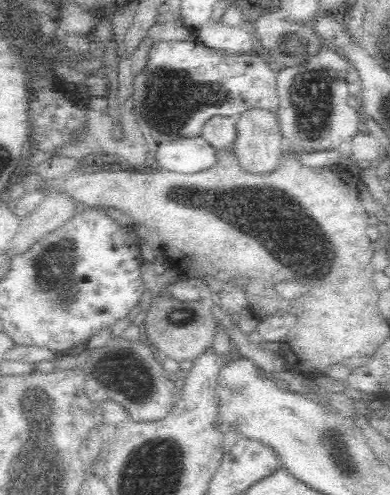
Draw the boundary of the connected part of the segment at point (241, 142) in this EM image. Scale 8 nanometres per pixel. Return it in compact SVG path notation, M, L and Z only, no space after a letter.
M248 110L236 119L238 136L232 152L248 174L270 174L284 154L276 116L262 110Z

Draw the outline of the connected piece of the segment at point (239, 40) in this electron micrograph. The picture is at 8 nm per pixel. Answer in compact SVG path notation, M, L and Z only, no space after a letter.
M204 23L204 26L198 28L198 42L209 46L210 48L220 48L222 50L237 52L238 54L254 51L254 40L259 42L257 36L246 36L242 28L234 28L228 24Z

